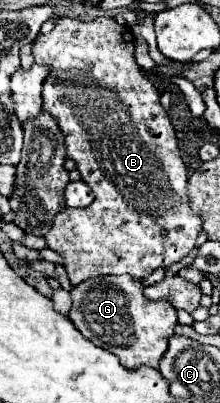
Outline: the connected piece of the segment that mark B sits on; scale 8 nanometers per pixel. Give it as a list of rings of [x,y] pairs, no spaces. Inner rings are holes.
[[[105,16],[95,20],[59,18],[49,34],[39,34],[35,38],[35,62],[53,68],[43,86],[43,108],[57,118],[61,132],[65,132],[67,156],[77,162],[81,178],[95,192],[91,206],[65,208],[55,216],[51,230],[43,236],[47,246],[65,260],[71,284],[97,274],[131,274],[135,278],[147,278],[157,268],[167,268],[185,260],[203,230],[203,218],[189,208],[187,166],[179,154],[173,124],[161,108],[161,92],[141,74],[133,50],[133,34],[121,32],[121,24]],[[97,86],[105,90],[133,90],[135,100],[119,98],[115,92],[97,92]]]

